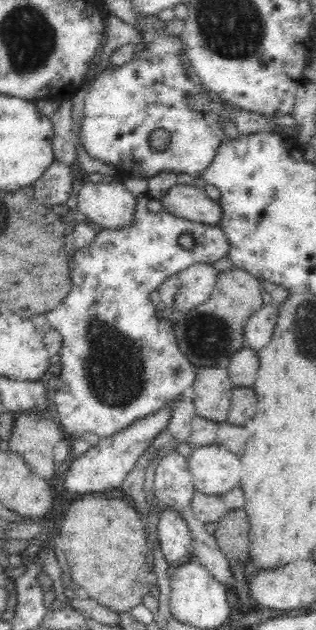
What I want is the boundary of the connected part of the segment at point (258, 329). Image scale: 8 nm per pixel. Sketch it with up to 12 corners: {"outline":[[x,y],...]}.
{"outline":[[263,305],[247,321],[244,345],[262,349],[272,337],[276,305]]}

